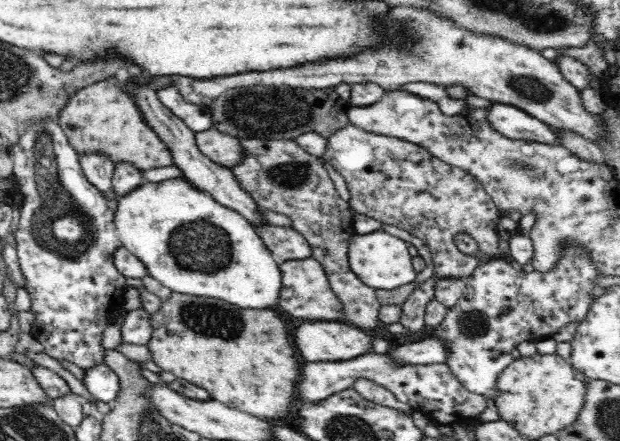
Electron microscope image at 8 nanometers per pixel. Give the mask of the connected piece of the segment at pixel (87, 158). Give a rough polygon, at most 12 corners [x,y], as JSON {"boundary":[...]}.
{"boundary":[[81,155],[89,183],[110,194],[116,169],[107,155]]}

